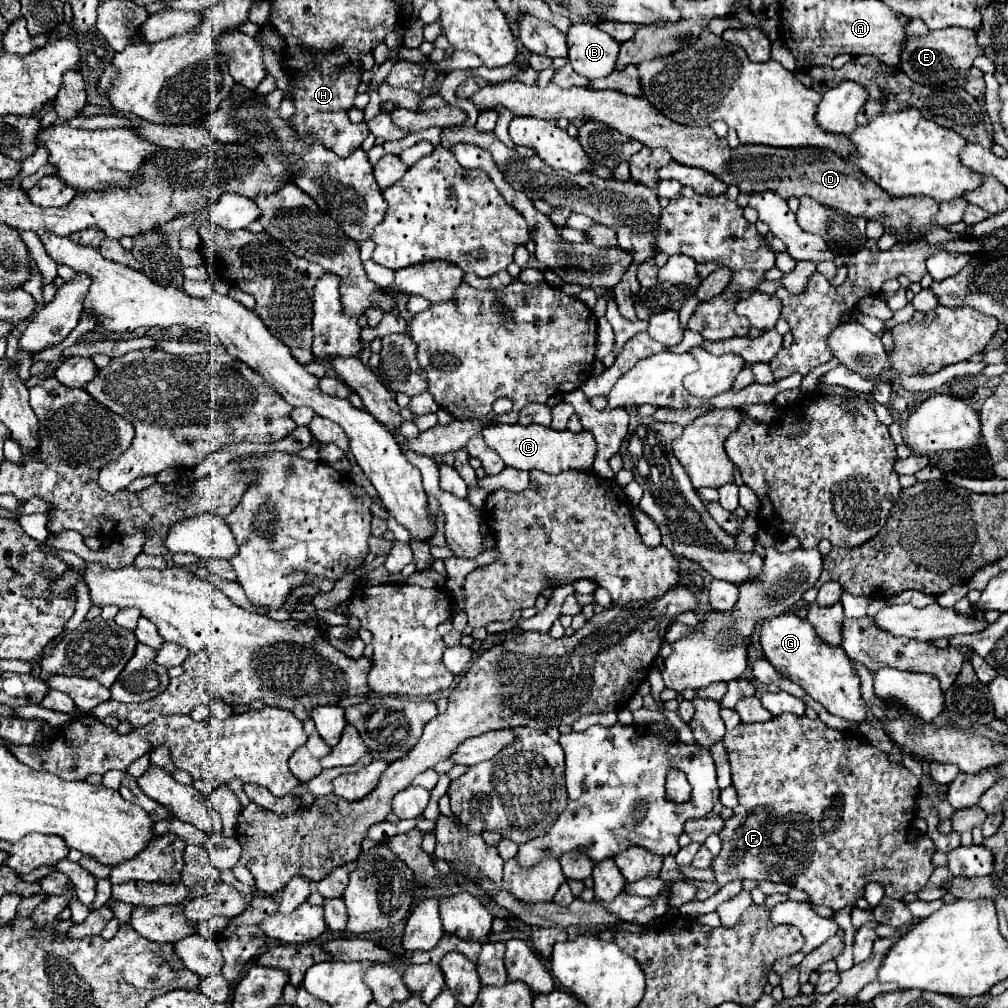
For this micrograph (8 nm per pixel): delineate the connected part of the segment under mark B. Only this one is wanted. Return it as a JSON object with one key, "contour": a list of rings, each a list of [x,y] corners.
{"contour":[[[575,23],[565,33],[569,61],[587,79],[607,77],[615,69],[619,43],[593,23]]]}

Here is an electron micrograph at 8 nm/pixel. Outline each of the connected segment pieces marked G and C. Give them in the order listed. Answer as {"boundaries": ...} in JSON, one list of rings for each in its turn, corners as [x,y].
{"boundaries":[[[[783,613],[773,615],[761,621],[759,641],[767,661],[787,679],[801,685],[807,695],[819,701],[829,713],[837,717],[845,717],[849,721],[861,721],[865,717],[865,705],[861,701],[859,677],[853,673],[845,651],[839,645],[829,645],[817,637],[815,629],[801,621],[797,615]]],[[[491,423],[483,429],[485,443],[503,459],[507,467],[523,469],[523,471],[545,471],[545,473],[561,473],[565,469],[579,469],[579,471],[591,471],[593,459],[595,459],[595,439],[589,431],[583,433],[571,433],[571,431],[553,431],[551,427],[541,425],[501,425]]]]}

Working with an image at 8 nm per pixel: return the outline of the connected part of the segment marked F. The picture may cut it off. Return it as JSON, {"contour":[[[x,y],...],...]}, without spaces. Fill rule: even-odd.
{"contour":[[[783,713],[779,717],[769,719],[767,723],[751,723],[751,725],[743,725],[739,723],[733,731],[727,731],[723,737],[723,745],[727,749],[727,757],[729,757],[729,765],[731,765],[731,777],[733,777],[733,787],[739,793],[739,803],[733,809],[733,817],[729,817],[725,821],[725,827],[721,829],[719,837],[723,843],[721,853],[711,861],[711,869],[715,873],[715,883],[719,887],[739,879],[753,879],[753,881],[773,881],[773,883],[785,883],[789,887],[801,889],[809,895],[813,905],[823,905],[829,909],[843,909],[847,905],[853,905],[857,899],[863,897],[863,887],[871,881],[881,883],[885,889],[885,895],[893,897],[893,899],[903,899],[905,893],[913,891],[921,891],[925,887],[925,883],[929,881],[929,875],[933,873],[933,865],[931,865],[931,857],[935,853],[935,845],[931,838],[921,835],[917,840],[917,845],[909,845],[907,843],[907,829],[911,827],[911,821],[915,819],[915,811],[917,811],[917,795],[919,795],[919,779],[901,763],[891,763],[889,755],[885,755],[883,751],[879,751],[877,747],[865,743],[863,739],[855,737],[855,735],[847,735],[843,731],[835,731],[829,729],[821,719],[807,719],[791,715],[791,713]]]}

